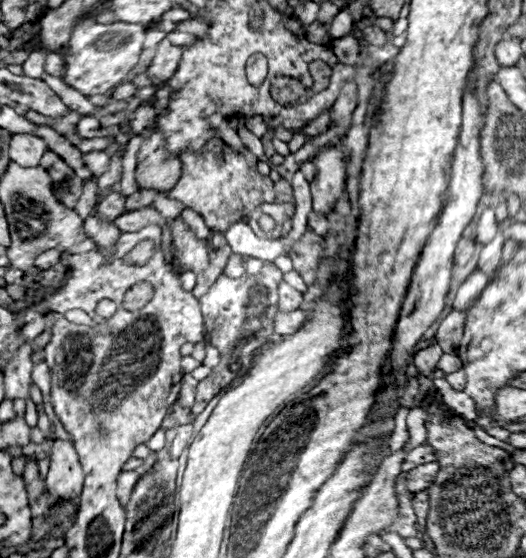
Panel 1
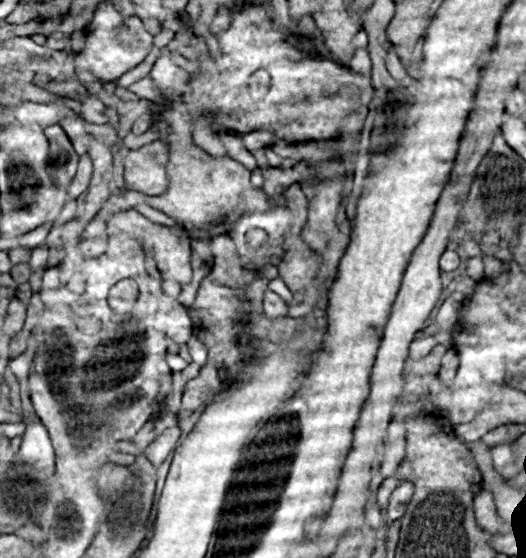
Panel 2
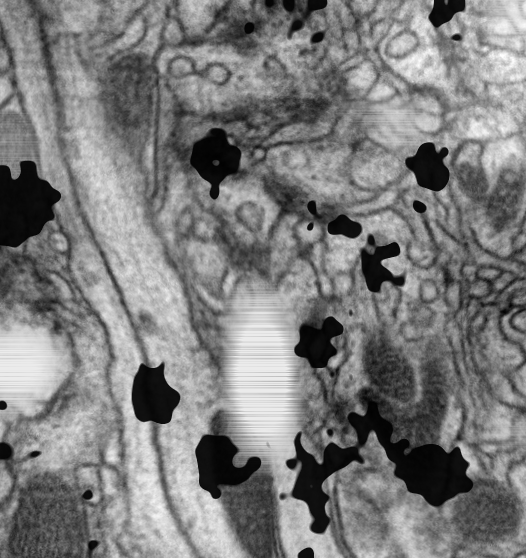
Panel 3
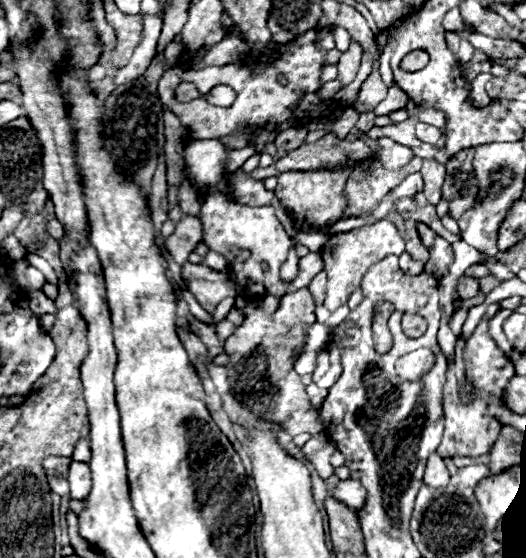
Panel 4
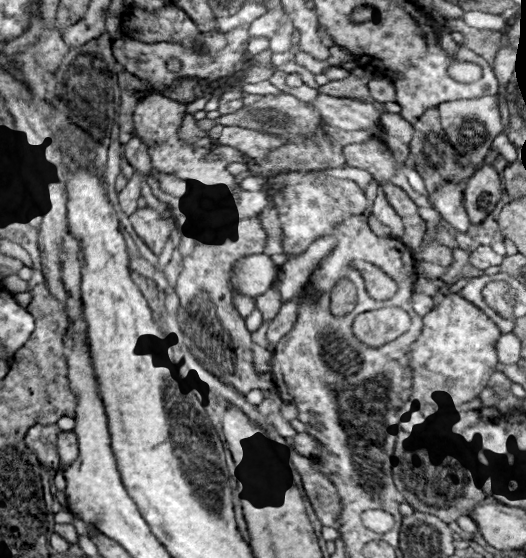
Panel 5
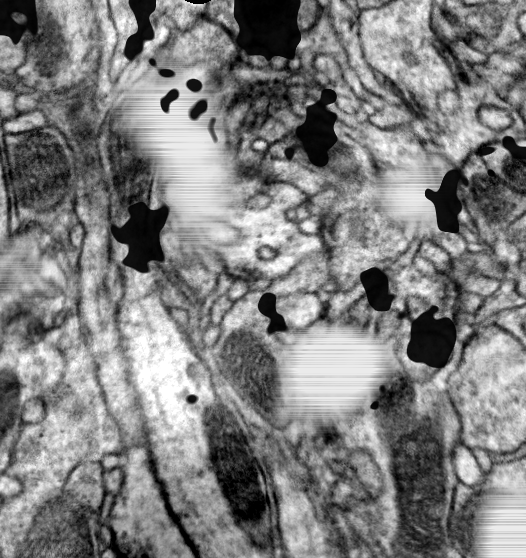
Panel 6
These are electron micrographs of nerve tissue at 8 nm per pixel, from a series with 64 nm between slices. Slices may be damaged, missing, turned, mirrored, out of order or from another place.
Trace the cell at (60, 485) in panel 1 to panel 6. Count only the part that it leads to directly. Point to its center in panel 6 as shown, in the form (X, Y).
(467, 468)

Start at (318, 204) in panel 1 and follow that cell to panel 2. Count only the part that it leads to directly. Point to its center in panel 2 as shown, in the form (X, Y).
(320, 217)

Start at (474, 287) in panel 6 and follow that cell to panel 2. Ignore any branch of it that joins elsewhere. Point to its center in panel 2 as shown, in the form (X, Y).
(20, 273)

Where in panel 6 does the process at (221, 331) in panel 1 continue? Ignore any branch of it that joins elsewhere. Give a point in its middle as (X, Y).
(258, 368)

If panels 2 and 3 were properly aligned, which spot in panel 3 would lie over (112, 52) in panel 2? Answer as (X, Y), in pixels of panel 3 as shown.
(414, 58)

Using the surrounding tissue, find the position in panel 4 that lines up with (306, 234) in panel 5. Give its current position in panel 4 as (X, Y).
(346, 293)

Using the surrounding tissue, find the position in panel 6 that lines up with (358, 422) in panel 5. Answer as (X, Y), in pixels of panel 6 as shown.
(413, 472)

